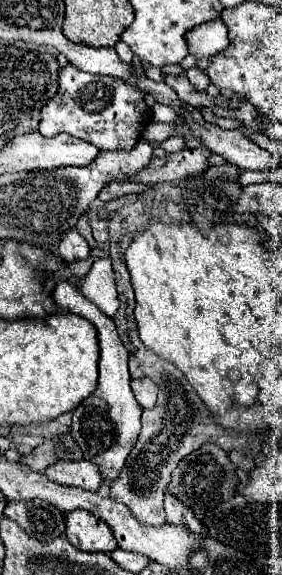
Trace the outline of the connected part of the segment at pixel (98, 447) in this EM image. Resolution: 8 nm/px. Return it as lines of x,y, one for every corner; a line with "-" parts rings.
60,282
54,288
54,302
58,308
68,310
72,314
78,314
86,320
90,320
98,330
98,342
100,342
100,360
98,360
98,386
96,390
72,412
72,428
70,434
74,442
78,442
84,460
94,462
102,476
104,484
108,486
112,480
118,478
120,468
124,466
126,456
134,448
134,442
140,432
140,414
142,408
136,402
132,388
130,388
130,374
128,374
128,350
124,348
120,336
116,334
116,324
112,318
102,314
96,304
86,300
80,290
72,282

